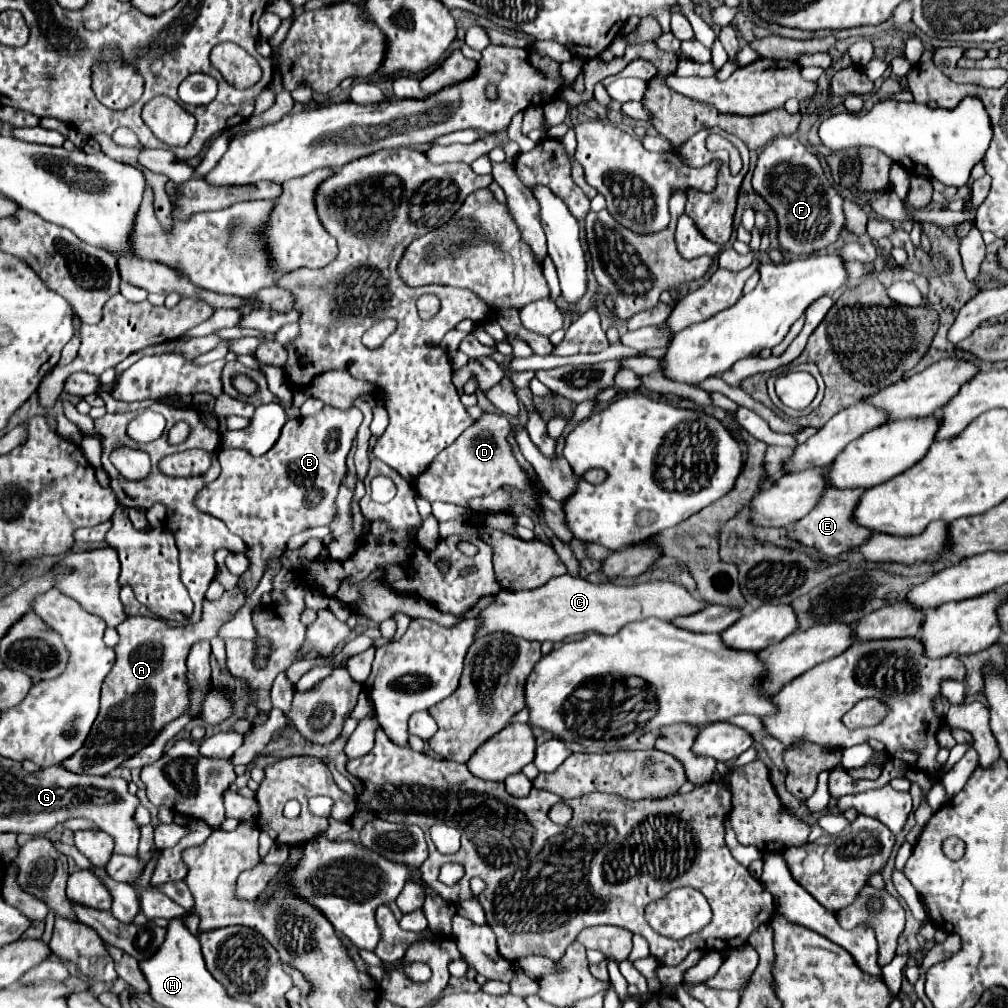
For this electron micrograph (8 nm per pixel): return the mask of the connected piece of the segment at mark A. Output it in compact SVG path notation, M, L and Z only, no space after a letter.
M234 588L230 592L224 592L220 600L204 602L204 614L202 620L188 626L170 626L164 620L148 618L148 616L130 616L122 624L116 626L120 634L120 642L116 646L116 664L112 672L106 676L102 684L102 704L96 718L96 724L92 726L92 732L88 734L88 740L84 742L84 748L76 752L76 756L70 756L64 760L64 768L68 768L74 774L92 774L92 776L104 776L112 772L118 764L134 756L138 750L150 744L150 738L154 738L164 724L176 720L184 714L188 708L188 680L186 680L186 660L190 647L200 640L211 640L218 635L218 630L224 622L228 622L238 608L244 604L244 594Z

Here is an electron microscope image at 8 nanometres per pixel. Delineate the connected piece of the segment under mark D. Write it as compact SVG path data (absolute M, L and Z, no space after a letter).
M486 412L474 426L470 426L460 440L448 446L444 452L436 456L436 460L428 466L428 470L414 480L414 490L430 500L430 502L452 502L458 506L466 506L468 498L486 496L498 488L516 488L524 490L530 486L530 478L518 466L512 456L510 444L506 442L506 424L508 418L504 414Z

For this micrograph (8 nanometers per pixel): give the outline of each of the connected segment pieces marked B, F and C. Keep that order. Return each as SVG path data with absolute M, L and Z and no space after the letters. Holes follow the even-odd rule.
M324 406L312 418L288 420L278 442L264 456L256 458L246 450L224 450L220 454L222 474L200 492L198 506L202 512L220 518L230 532L236 532L248 544L246 556L250 558L250 568L240 576L238 584L246 596L258 586L266 560L282 556L286 542L294 534L314 526L326 526L336 518L334 500L346 476L346 456L360 424L362 412L358 408L338 410ZM256 460L268 460L268 468L280 466L284 472L268 478L260 472L262 466L256 466Z
M778 136L758 156L752 188L760 194L778 218L778 244L792 256L808 256L832 246L844 230L842 196L830 184L814 152L794 136Z
M558 576L548 584L536 590L508 592L502 590L492 604L488 604L478 618L484 620L484 626L478 630L478 636L490 632L508 632L526 640L550 640L560 642L574 634L598 632L612 636L620 632L630 622L644 618L660 618L672 622L678 616L690 616L700 612L706 606L704 600L696 600L684 586L674 582L646 582L634 586L616 586L607 580L592 584L580 577Z

